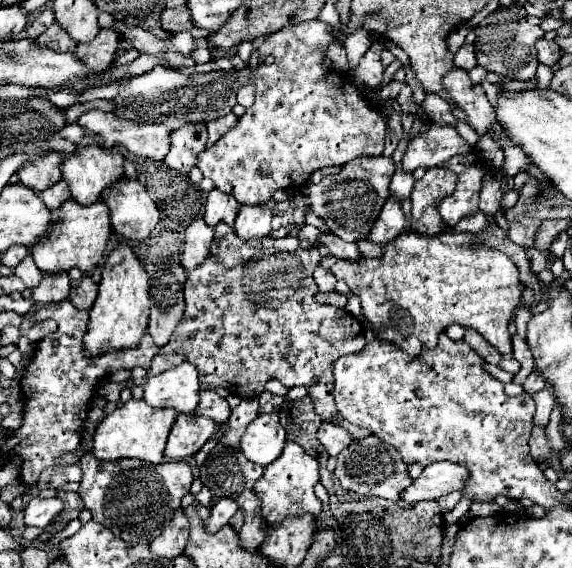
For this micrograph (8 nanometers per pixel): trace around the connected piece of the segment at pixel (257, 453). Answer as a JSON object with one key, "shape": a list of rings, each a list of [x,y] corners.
{"shape":[[[277,414],[257,416],[241,436],[241,450],[247,458],[259,466],[269,466],[275,462],[287,442],[285,428],[279,422]]]}

